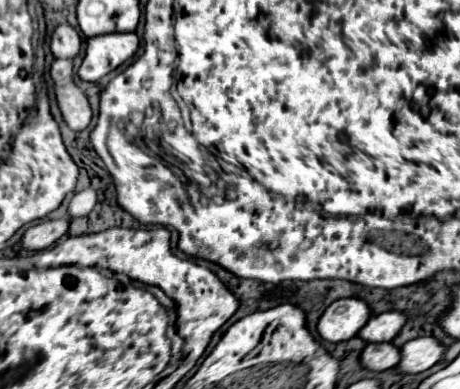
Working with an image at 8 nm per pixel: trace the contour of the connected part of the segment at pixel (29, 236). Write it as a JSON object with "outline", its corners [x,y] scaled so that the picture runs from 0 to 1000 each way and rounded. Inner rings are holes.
{"outline":[[[100,566],[100,571],[74,576],[48,602],[43,632],[48,643],[74,643],[74,648],[100,643],[117,622],[126,622],[143,591],[148,591],[148,566]]]}

